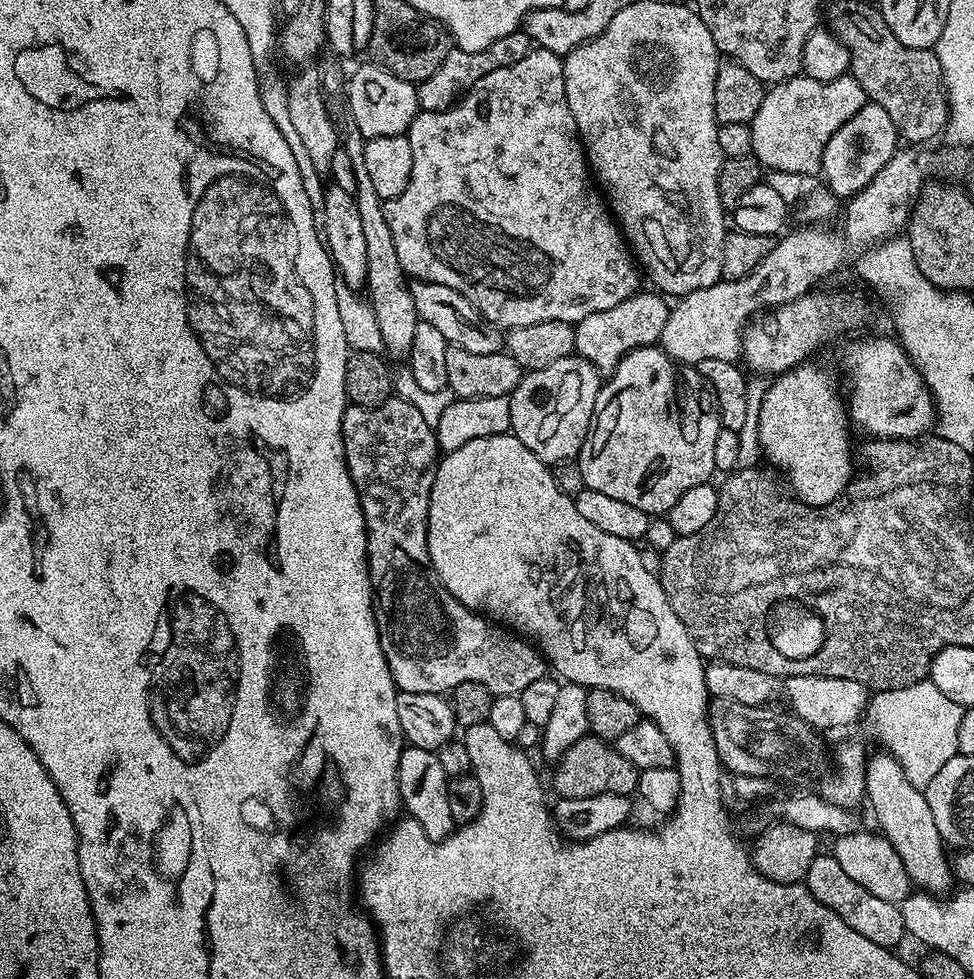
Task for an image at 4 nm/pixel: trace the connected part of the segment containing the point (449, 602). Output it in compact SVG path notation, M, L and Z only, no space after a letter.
M389 398L377 408L363 408L357 404L348 404L342 418L342 434L344 435L346 466L350 470L350 478L354 482L356 493L360 496L364 525L368 531L368 576L372 580L374 593L376 629L380 635L382 654L390 666L392 681L396 683L397 689L400 692L444 694L457 688L462 682L478 682L486 686L486 690L490 690L493 696L519 696L522 690L526 690L526 686L530 686L530 682L538 682L538 678L546 675L546 661L543 655L527 639L513 634L509 629L485 618L481 613L472 612L466 606L462 606L462 602L458 602L442 586L428 553L428 507L430 506L430 490L434 486L434 474L438 463L438 445L434 428L426 424L425 419L410 402L399 398Z

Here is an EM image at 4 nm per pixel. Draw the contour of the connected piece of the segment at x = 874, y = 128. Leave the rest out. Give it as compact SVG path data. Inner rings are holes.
M867 103L847 120L843 126L826 142L822 177L826 188L839 198L852 198L861 192L867 184L890 162L890 158L898 151L898 137L894 122L890 122L890 114L882 110L882 106Z

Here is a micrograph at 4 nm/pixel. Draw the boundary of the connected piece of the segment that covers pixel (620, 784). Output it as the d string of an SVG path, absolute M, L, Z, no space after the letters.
M594 735L578 738L561 760L555 761L556 773L552 784L556 787L556 796L566 798L594 798L596 794L616 794L631 797L639 789L641 769L635 768L607 740L600 740Z

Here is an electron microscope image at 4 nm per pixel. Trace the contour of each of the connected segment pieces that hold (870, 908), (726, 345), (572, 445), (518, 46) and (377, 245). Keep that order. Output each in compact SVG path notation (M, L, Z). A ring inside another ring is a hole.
M830 854L816 855L814 862L810 862L810 870L803 883L808 892L814 894L818 902L822 902L822 906L834 910L834 914L838 914L838 918L842 918L842 922L846 922L850 930L858 930L862 938L870 938L870 942L877 946L893 950L899 949L899 944L906 940L900 905L882 902L882 898L870 894L870 890L863 888L859 882L853 882Z
M828 226L797 227L798 228L794 229L793 232L791 232L791 230L785 231L783 235L781 235L779 239L776 240L774 250L770 250L770 254L766 254L766 258L762 258L760 265L750 274L746 274L737 280L726 280L722 278L714 286L706 286L702 290L694 290L690 294L679 297L679 299L677 299L675 303L671 305L668 317L666 318L666 326L662 329L662 334L660 335L658 341L659 347L664 349L664 352L667 354L667 356L674 358L679 364L691 364L693 366L699 366L702 362L706 362L706 358L722 358L722 362L739 361L741 359L742 349L744 347L744 330L748 327L753 316L765 310L780 308L784 304L794 302L800 296L805 296L808 292L813 291L813 289L819 285L816 284L819 282L819 280L826 279L827 276L831 274L831 272L836 272L840 267L843 266L844 259L846 259L848 256L848 248L846 245L844 245L844 236L842 233L831 232L831 230L828 229Z
M570 355L550 362L545 368L525 371L518 386L508 397L510 432L545 465L572 462L588 439L596 415L596 399L602 387L602 374L588 360Z
M522 30L511 32L504 38L498 38L498 41L492 42L486 50L482 51L462 51L454 46L448 52L445 62L442 62L442 66L430 78L417 85L417 105L425 112L441 112L452 107L463 92L476 85L486 74L508 68L514 62L521 61L533 46L532 39ZM444 68L448 68L448 72L444 72ZM440 80L444 80L444 88L440 88Z
M374 234L366 242L366 256L366 292L375 312L378 328L380 328L383 338L383 349L391 359L407 359L411 355L414 331L416 331L420 319L414 307L413 294L407 275L404 268L398 262L398 254L394 247L394 238L387 234L381 234L381 236L380 234Z

